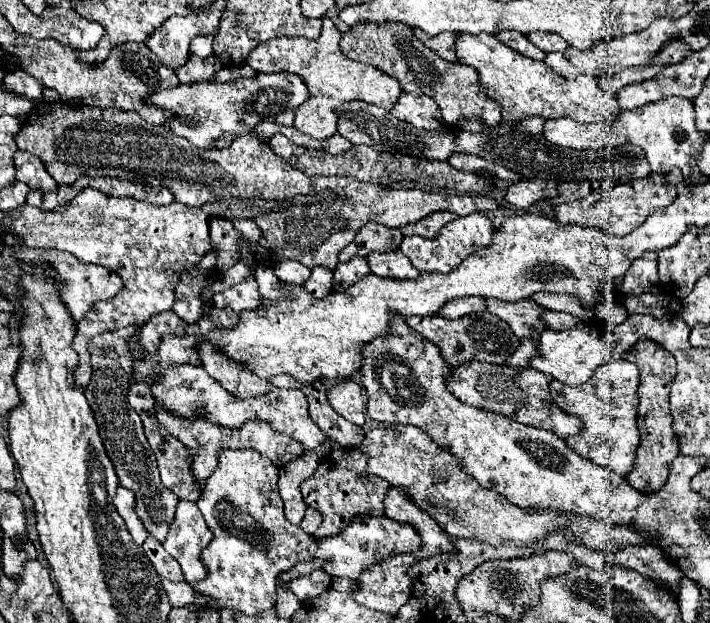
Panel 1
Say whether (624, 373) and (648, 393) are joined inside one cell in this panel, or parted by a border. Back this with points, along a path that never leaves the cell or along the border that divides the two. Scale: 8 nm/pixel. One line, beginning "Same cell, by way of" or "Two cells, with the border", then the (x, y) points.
Two cells, with the border (622, 359), (633, 362), (633, 365), (636, 365), (639, 370), (637, 425), (640, 431), (641, 442), (632, 471)

